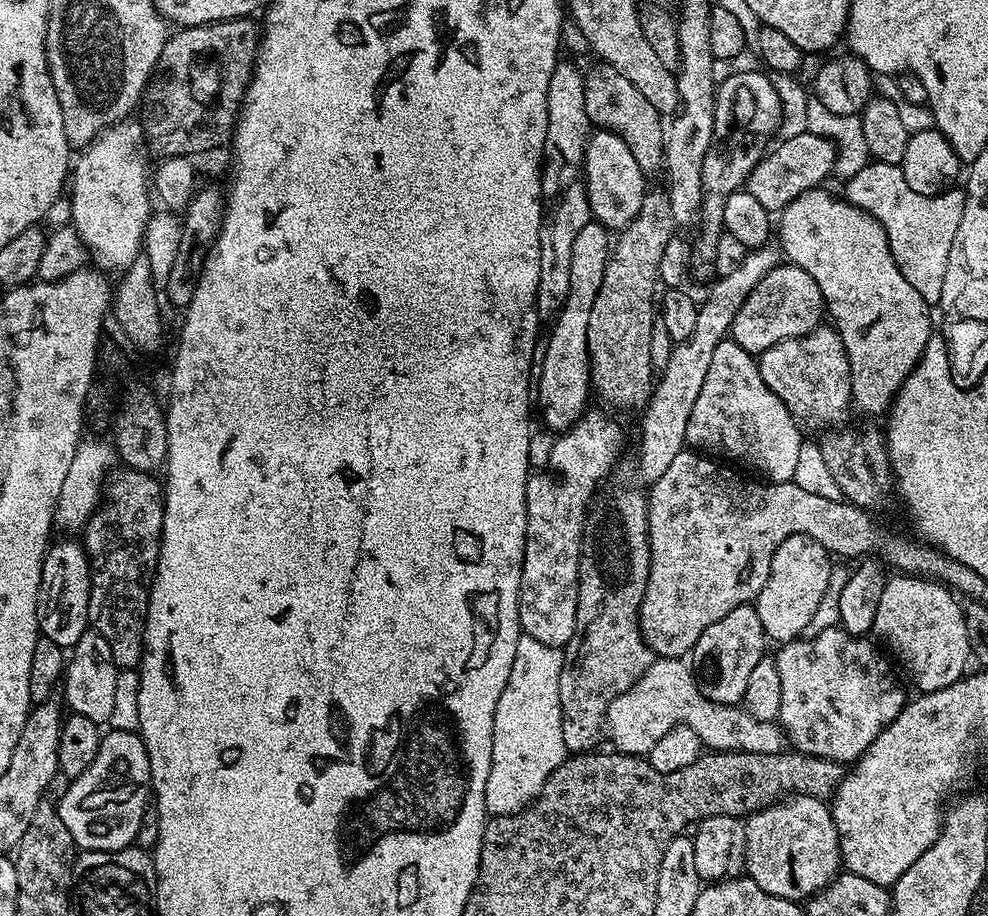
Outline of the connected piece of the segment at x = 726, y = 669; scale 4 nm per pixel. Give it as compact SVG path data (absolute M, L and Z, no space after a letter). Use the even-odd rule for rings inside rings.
M752 604L738 606L730 610L726 618L718 618L714 626L706 626L706 634L698 638L694 649L695 655L705 656L712 667L712 681L703 685L704 695L715 704L739 705L746 694L746 681L750 678L750 673L760 660L765 659L764 644L766 645L766 637L762 630L762 618L758 618Z

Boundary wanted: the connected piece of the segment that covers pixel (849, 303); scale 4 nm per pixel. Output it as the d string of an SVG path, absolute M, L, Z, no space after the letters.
M823 187L811 188L808 192L798 194L779 213L778 234L779 247L789 261L806 270L814 282L818 282L818 290L822 290L824 307L827 315L832 316L831 323L842 338L842 346L850 362L850 382L852 383L852 404L862 411L876 416L887 413L892 407L906 378L914 370L914 366L922 358L926 350L926 342L934 334L930 305L902 278L902 270L898 270L896 260L888 249L886 230L871 216L856 205L824 192Z

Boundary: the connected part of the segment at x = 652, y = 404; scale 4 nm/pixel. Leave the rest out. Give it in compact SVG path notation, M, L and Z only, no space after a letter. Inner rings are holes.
M772 246L753 248L745 251L742 262L730 270L730 274L720 276L717 284L708 292L694 312L690 338L679 341L670 354L670 362L664 371L658 374L648 397L648 407L643 409L640 420L640 457L636 460L636 468L645 480L645 485L651 486L655 480L662 478L670 467L670 462L685 451L686 426L690 422L690 410L694 410L694 401L702 391L702 382L706 382L706 370L710 370L710 361L714 354L714 346L722 342L731 333L732 323L746 298L766 276L771 268L776 267L777 249Z

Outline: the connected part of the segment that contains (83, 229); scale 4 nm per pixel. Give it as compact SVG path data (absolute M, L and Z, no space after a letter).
M125 118L105 128L77 155L80 156L77 160L75 157L70 168L71 227L91 256L106 266L119 268L141 255L145 228L154 211L150 199L150 164L148 168L144 161L144 126L139 119L132 119Z

